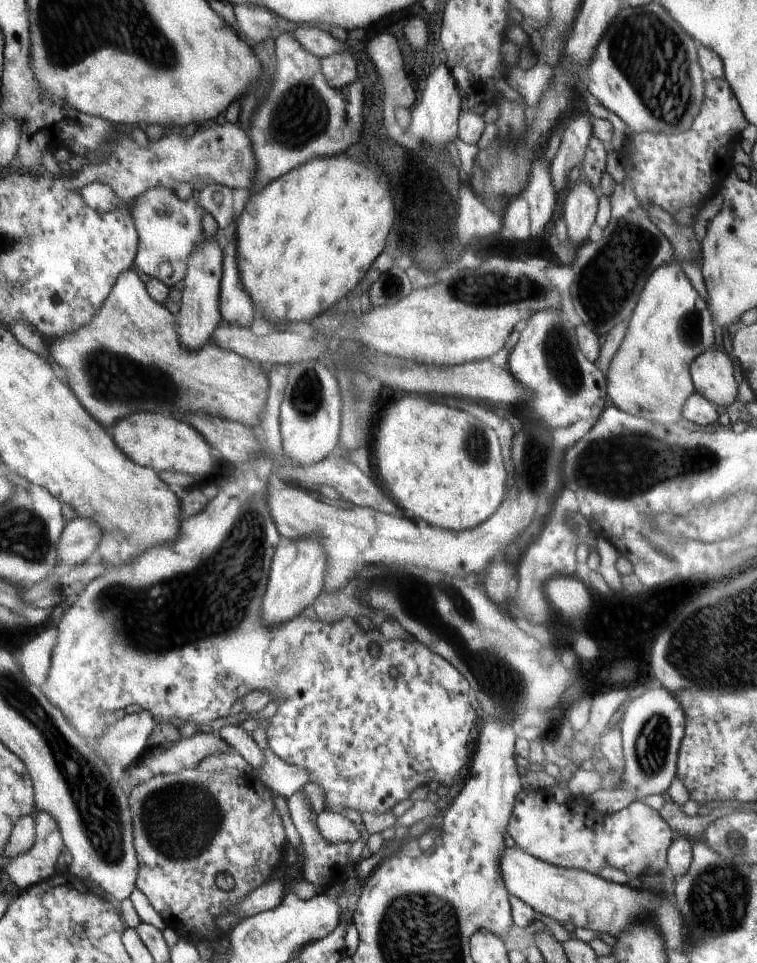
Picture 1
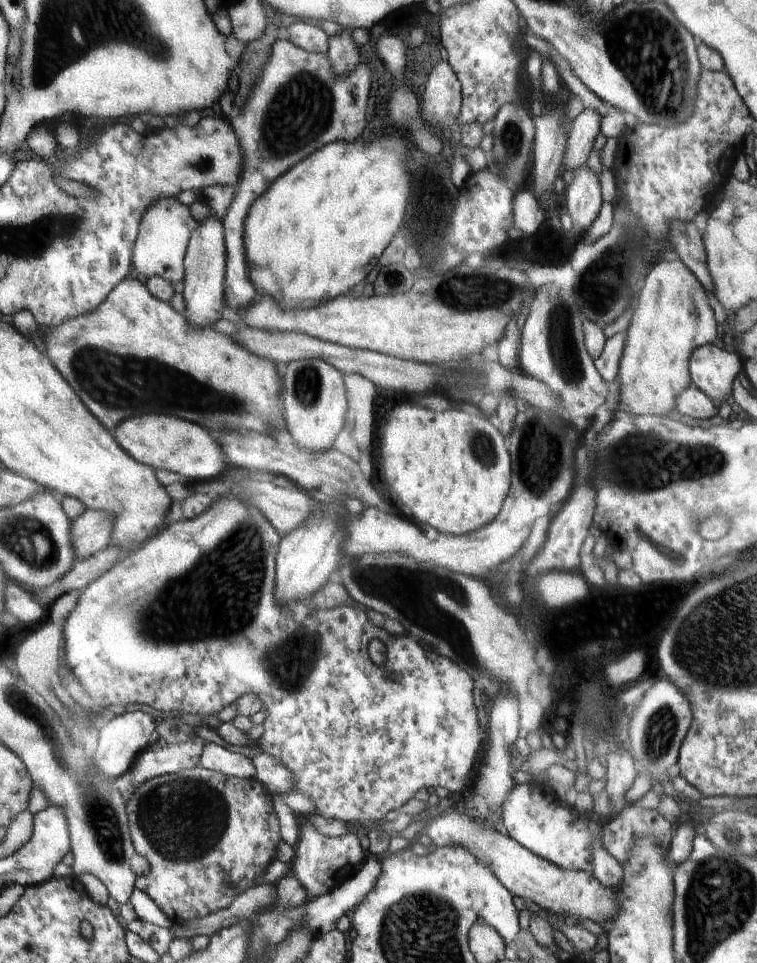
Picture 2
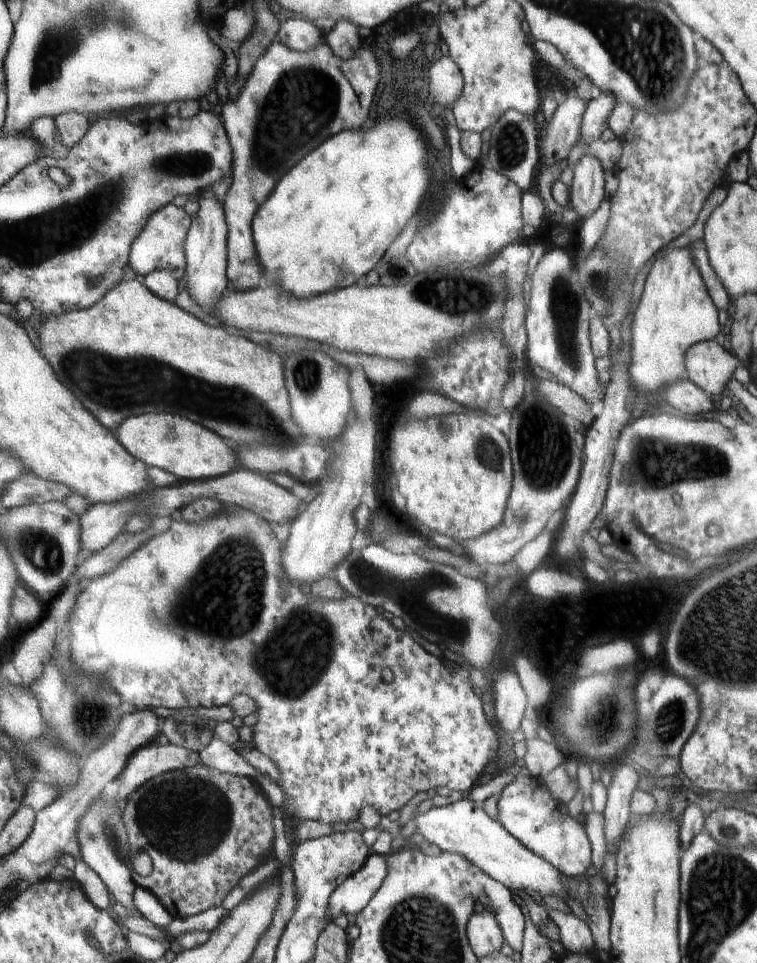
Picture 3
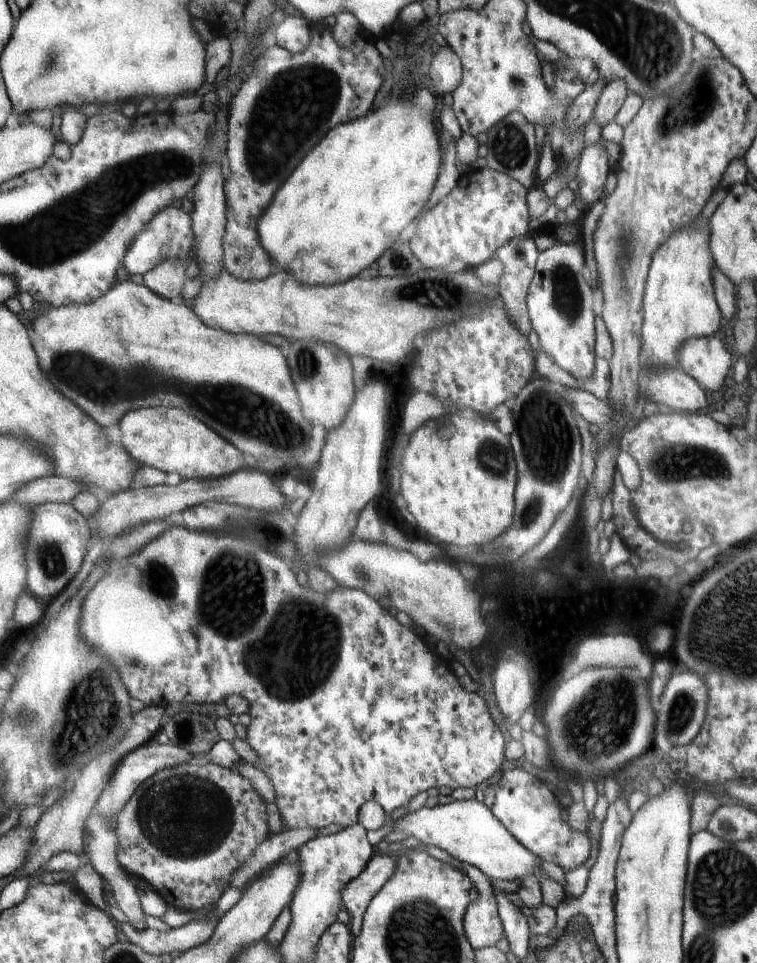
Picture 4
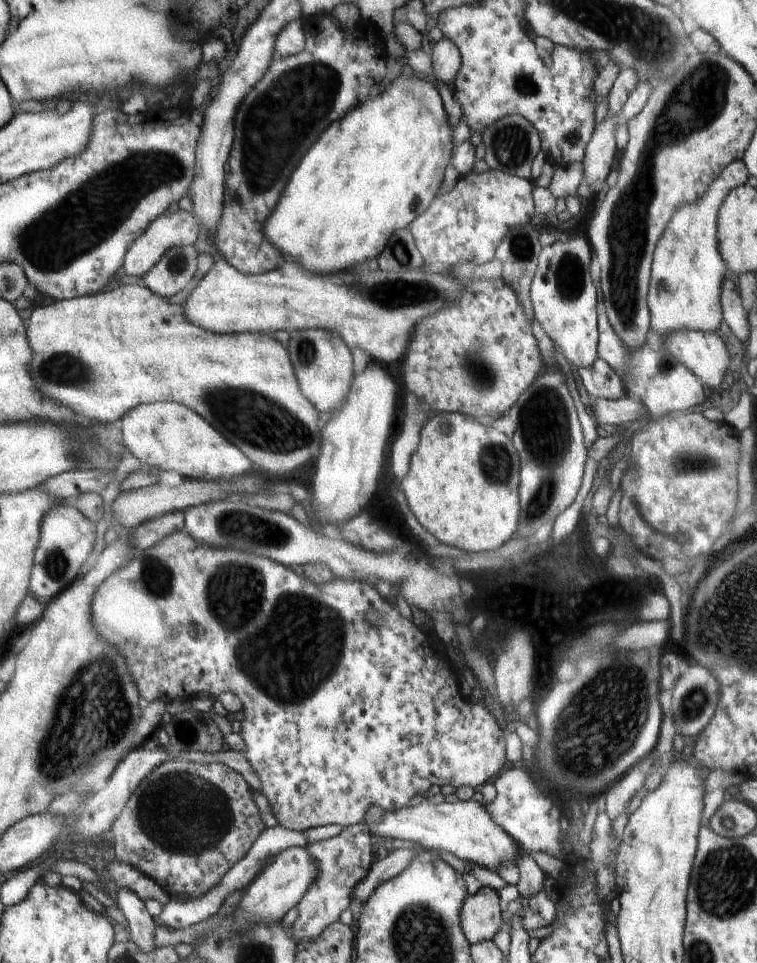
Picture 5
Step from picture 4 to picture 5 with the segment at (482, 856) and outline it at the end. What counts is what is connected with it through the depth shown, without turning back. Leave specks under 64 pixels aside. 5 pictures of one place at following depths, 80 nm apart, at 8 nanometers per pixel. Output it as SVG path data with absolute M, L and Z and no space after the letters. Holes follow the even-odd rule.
M474 799L454 803L444 801L441 804L430 804L428 800L424 800L413 807L401 808L394 812L385 812L384 818L377 825L368 826L371 834L375 834L378 840L383 841L385 837L410 840L410 842L415 842L415 845L420 849L452 853L456 855L456 858L468 864L478 865L495 873L507 865L517 866L519 858L524 855L524 850L515 842L515 839L491 816L489 808L484 803L479 803L474 801Z

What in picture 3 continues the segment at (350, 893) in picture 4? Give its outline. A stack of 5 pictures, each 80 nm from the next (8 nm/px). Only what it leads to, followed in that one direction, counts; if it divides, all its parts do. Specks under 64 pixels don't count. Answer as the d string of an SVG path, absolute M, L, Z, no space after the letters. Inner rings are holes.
M371 852L360 870L342 881L329 896L327 912L330 922L340 914L356 916L374 896L387 873L385 857Z

